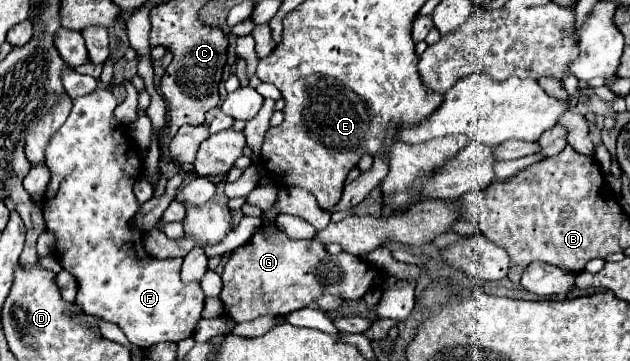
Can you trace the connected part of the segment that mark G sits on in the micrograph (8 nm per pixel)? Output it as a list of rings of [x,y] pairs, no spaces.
[[[260,226],[256,230],[256,234],[238,250],[232,252],[224,274],[222,274],[222,282],[224,288],[220,292],[220,298],[224,302],[226,312],[236,320],[236,322],[246,322],[246,320],[254,320],[256,316],[262,314],[274,314],[274,316],[286,316],[294,310],[306,308],[312,304],[312,300],[316,300],[322,294],[334,294],[340,296],[344,300],[360,300],[366,296],[366,292],[374,290],[376,286],[382,288],[384,284],[384,274],[368,264],[366,260],[340,252],[336,256],[330,256],[324,246],[318,240],[290,240],[280,228],[264,228]]]

